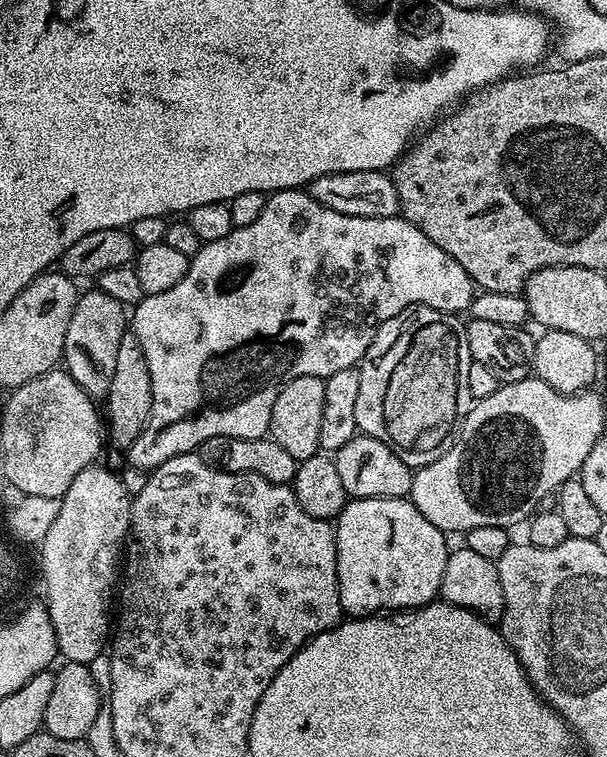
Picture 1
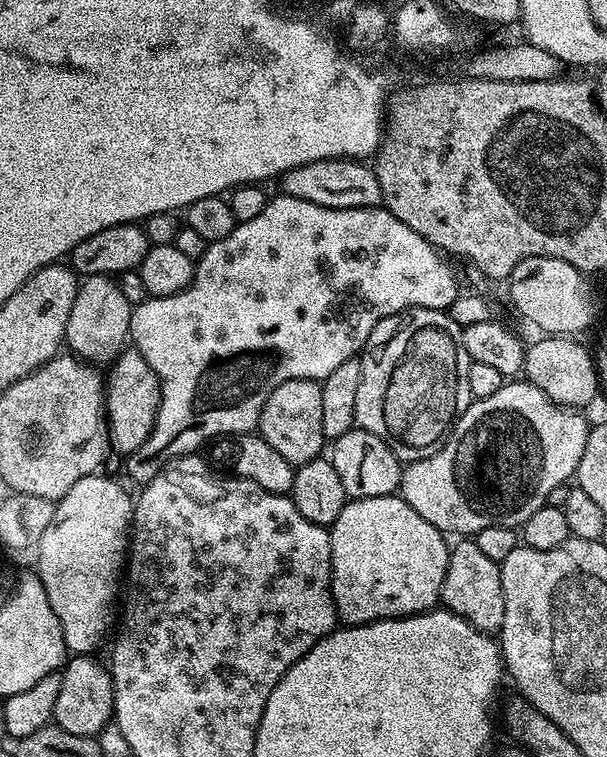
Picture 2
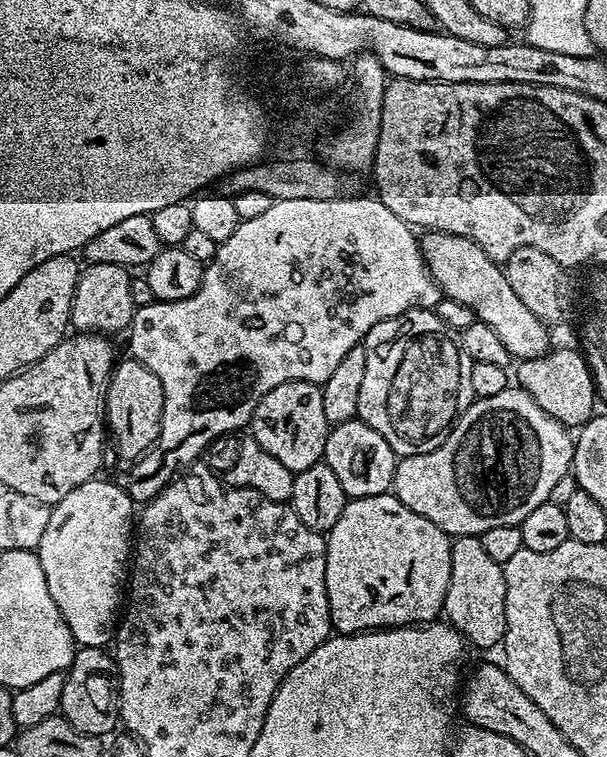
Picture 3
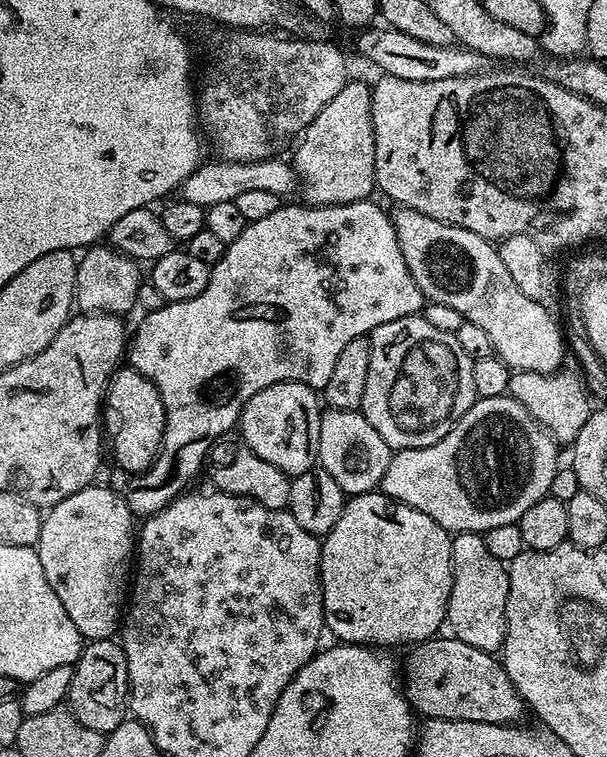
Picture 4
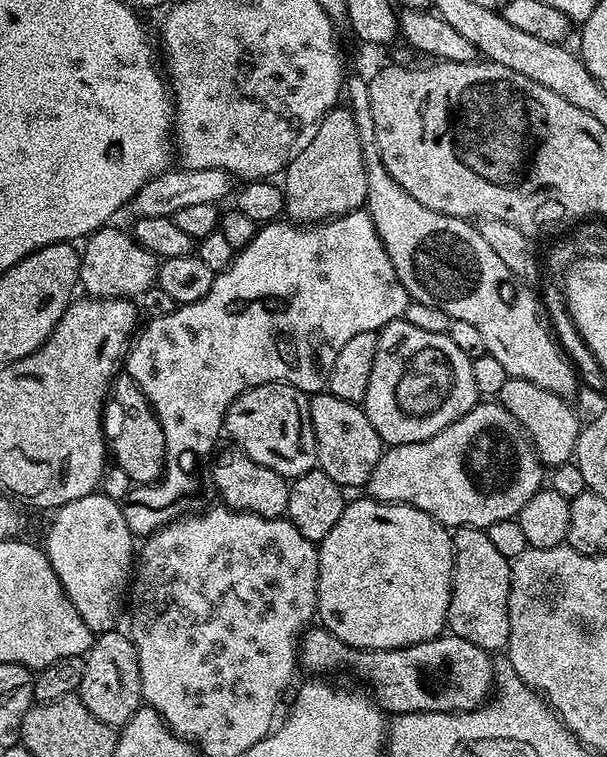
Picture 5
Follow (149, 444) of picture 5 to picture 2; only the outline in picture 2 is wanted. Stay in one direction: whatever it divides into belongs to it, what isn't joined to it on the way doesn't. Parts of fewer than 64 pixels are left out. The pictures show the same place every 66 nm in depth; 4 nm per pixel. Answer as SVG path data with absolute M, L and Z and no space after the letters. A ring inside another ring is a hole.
M135 346L125 347L112 361L107 372L106 419L110 448L113 453L127 454L138 450L138 446L142 446L152 432L160 405L160 379Z

